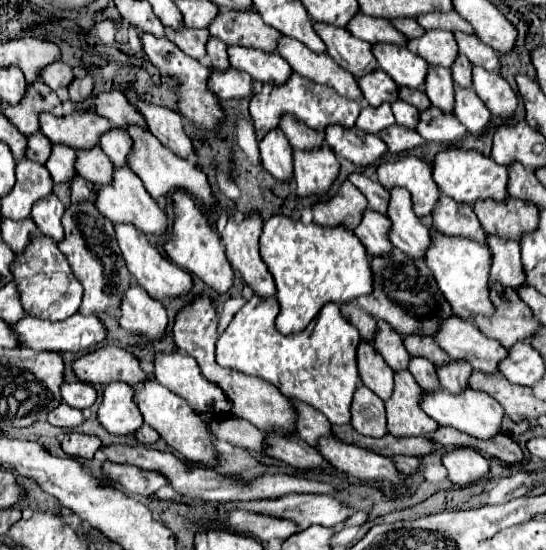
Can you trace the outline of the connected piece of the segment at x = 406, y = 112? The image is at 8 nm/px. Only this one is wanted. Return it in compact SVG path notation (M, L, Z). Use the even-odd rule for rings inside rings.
M400 100L400 102L394 102L392 112L394 112L394 116L396 116L396 124L400 124L400 126L404 126L404 128L410 128L410 130L416 128L420 112L418 112L414 106L410 106L410 104L406 104L406 102Z

